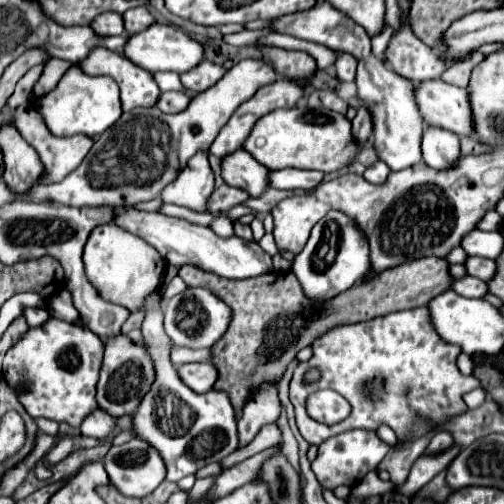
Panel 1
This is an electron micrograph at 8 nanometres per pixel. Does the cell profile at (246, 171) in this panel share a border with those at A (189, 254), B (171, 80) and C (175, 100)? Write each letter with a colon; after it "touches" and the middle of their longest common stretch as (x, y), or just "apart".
A: apart
B: apart
C: apart

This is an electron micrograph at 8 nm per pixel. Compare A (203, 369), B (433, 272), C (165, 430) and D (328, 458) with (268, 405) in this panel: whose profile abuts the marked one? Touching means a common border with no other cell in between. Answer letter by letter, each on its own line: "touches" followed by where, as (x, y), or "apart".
A: apart
B: touches (251, 393)
C: touches (237, 433)
D: apart

